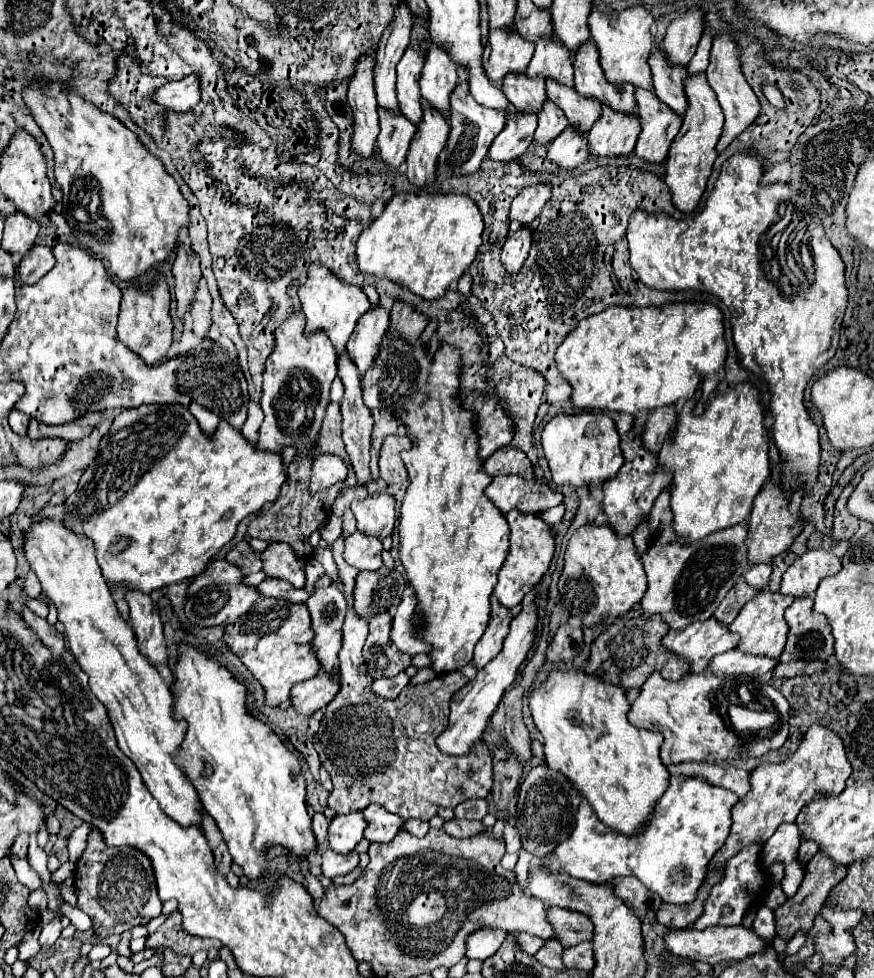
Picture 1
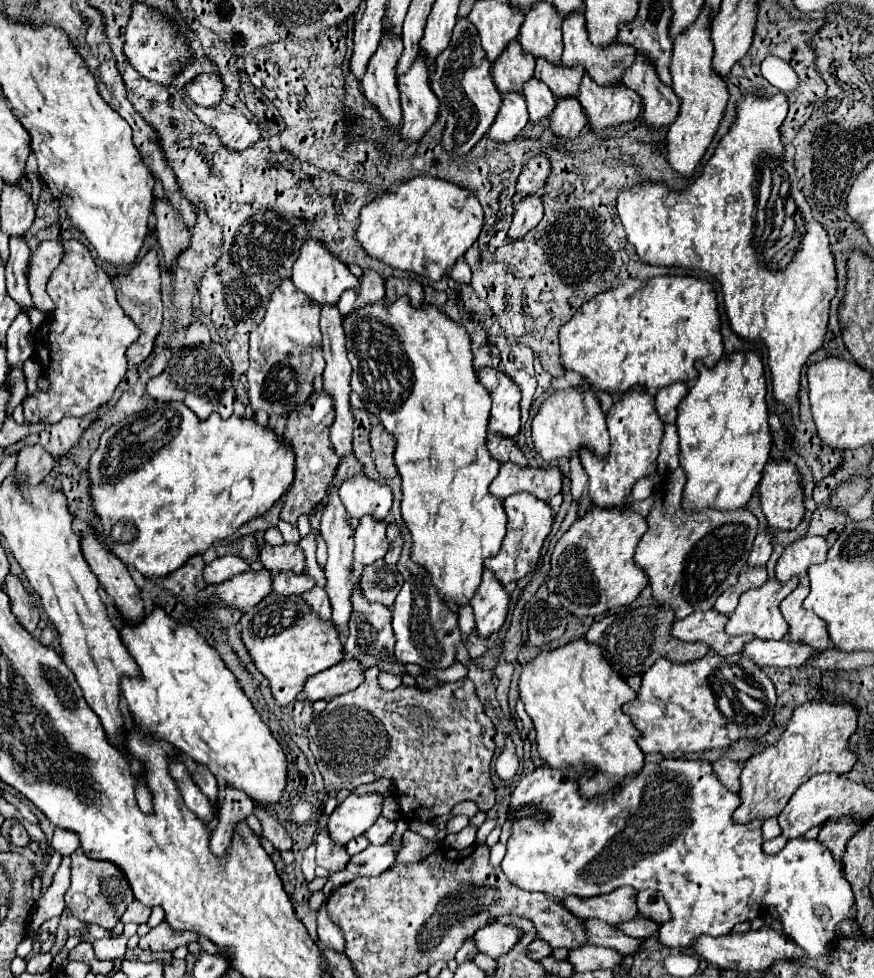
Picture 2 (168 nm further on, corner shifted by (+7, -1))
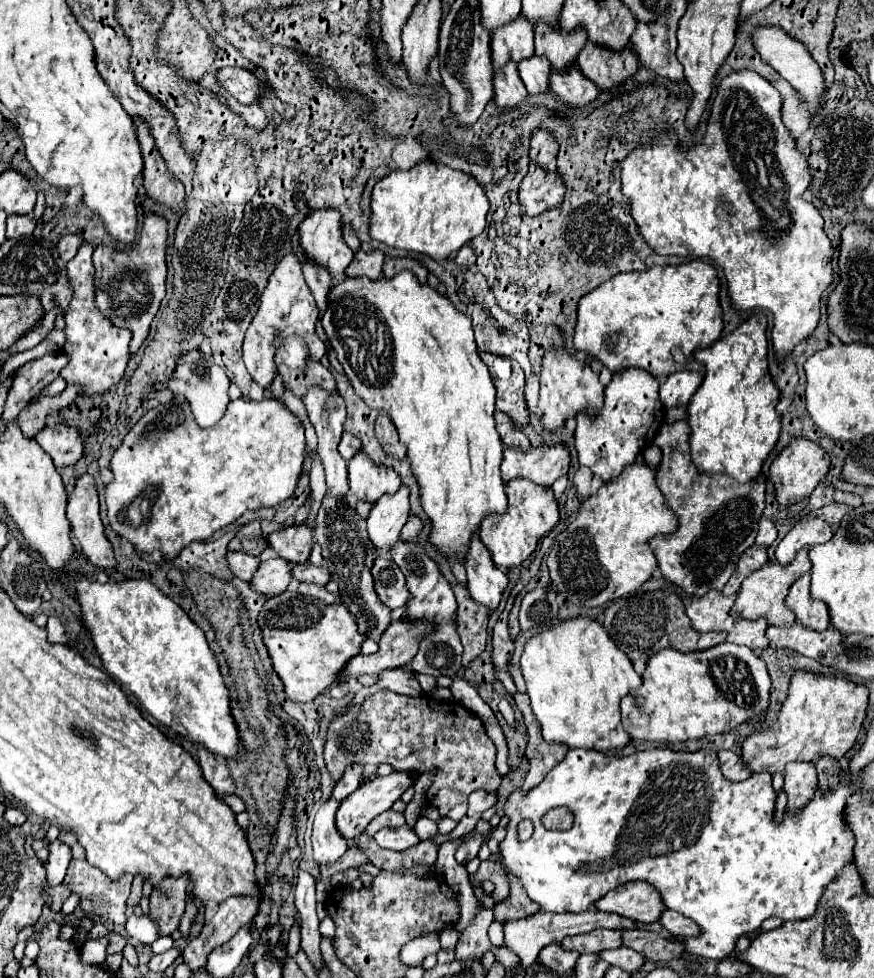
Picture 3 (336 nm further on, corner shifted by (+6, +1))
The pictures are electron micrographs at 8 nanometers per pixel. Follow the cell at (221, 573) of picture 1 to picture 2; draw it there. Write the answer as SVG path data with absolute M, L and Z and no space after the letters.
M221 556L205 566L203 578L207 584L221 584L247 570L249 570L249 564L245 560L241 560L239 556Z

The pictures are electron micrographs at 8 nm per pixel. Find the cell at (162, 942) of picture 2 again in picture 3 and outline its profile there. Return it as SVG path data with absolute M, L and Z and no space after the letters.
M188 874L157 882L150 898L150 920L158 926L160 936L172 936L184 916Z

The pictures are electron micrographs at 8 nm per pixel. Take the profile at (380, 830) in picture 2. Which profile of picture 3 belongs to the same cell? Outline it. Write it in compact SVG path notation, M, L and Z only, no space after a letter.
M402 826L402 828L382 828L376 832L374 840L382 846L382 848L390 848L390 850L408 850L410 846L418 844L420 838L414 834L412 828Z

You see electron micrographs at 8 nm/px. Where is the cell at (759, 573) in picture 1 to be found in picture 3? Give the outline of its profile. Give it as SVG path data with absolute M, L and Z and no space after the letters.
M762 518L760 520L760 530L758 530L758 536L756 536L756 544L760 546L770 546L774 540L776 540L776 526L772 524L772 520L768 520L768 518Z

